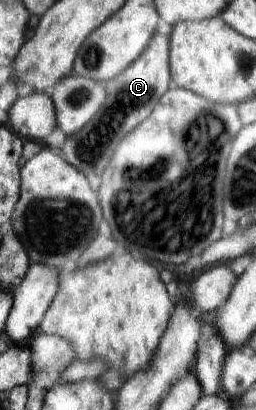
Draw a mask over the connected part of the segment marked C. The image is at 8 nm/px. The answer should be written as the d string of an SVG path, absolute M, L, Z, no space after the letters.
M155 35L143 55L121 75L104 84L111 94L111 100L107 100L107 108L103 108L103 112L99 112L95 120L90 120L91 124L86 124L87 128L83 127L73 135L65 137L59 154L88 179L103 174L103 168L109 166L117 144L122 142L121 138L147 119L151 111L158 106L157 102L160 102L169 90L169 80L173 79L170 76L169 42L167 37Z

